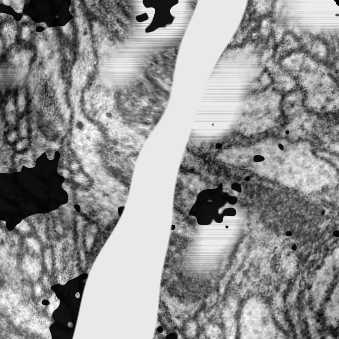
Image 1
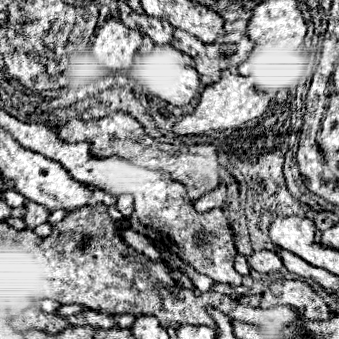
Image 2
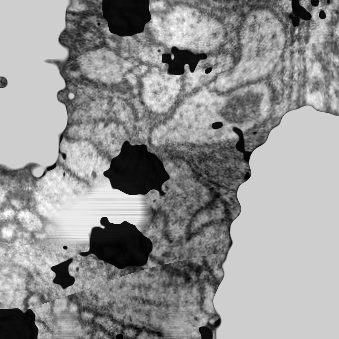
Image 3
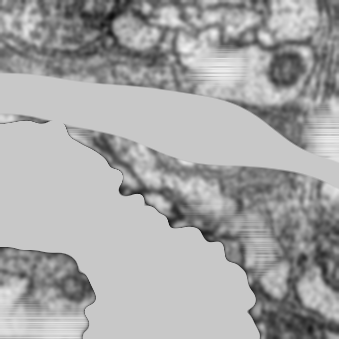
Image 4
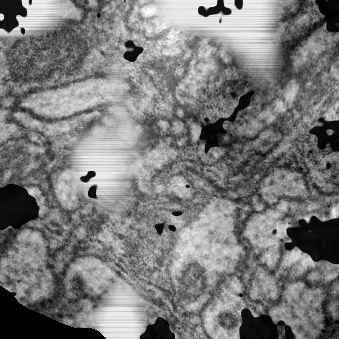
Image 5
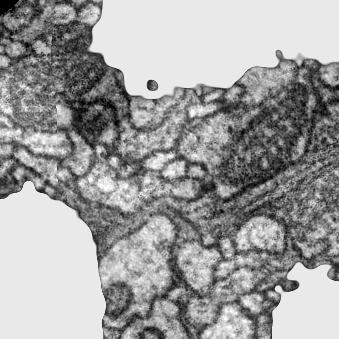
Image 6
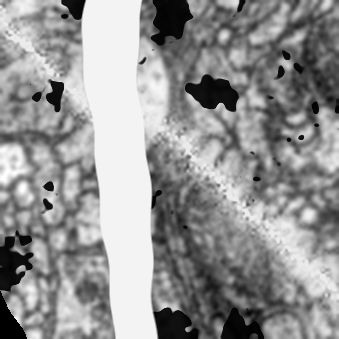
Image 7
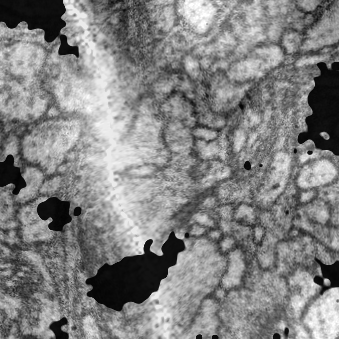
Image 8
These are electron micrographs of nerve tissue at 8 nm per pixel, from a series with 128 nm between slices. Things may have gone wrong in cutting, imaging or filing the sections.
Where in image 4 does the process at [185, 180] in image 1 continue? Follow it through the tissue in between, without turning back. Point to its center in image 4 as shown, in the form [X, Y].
[197, 195]

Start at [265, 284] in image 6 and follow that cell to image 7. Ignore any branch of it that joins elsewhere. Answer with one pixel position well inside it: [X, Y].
[37, 227]

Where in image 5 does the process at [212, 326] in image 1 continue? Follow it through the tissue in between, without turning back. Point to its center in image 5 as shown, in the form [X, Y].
[65, 184]

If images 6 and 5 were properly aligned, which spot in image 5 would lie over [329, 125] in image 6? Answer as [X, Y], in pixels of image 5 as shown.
[333, 54]

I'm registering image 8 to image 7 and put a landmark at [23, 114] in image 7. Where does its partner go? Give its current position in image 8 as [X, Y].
[15, 92]

